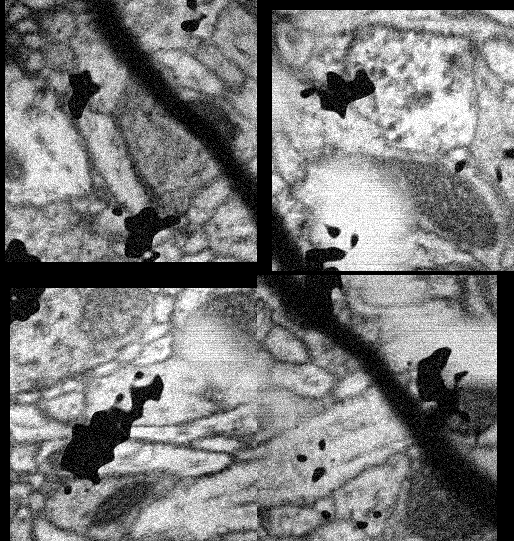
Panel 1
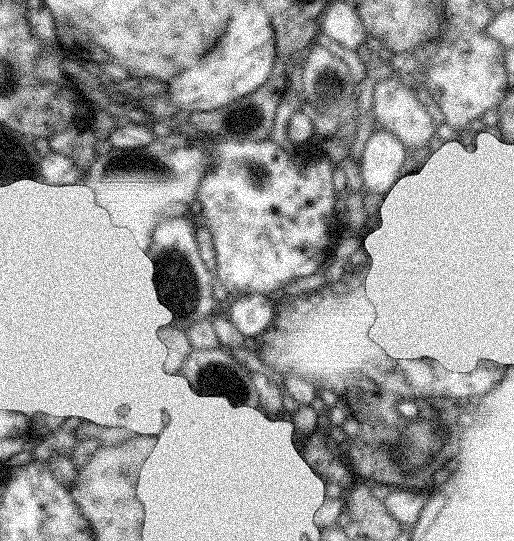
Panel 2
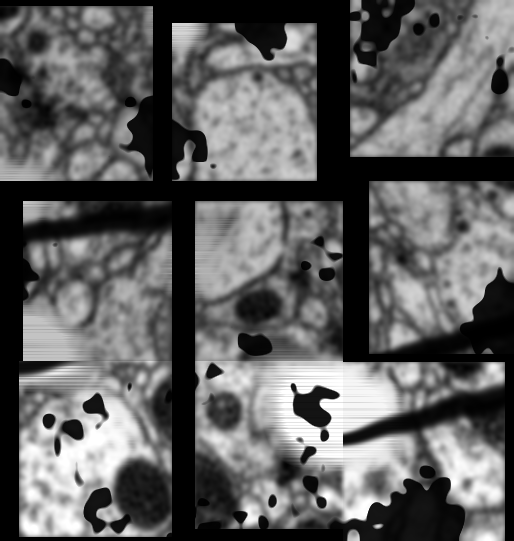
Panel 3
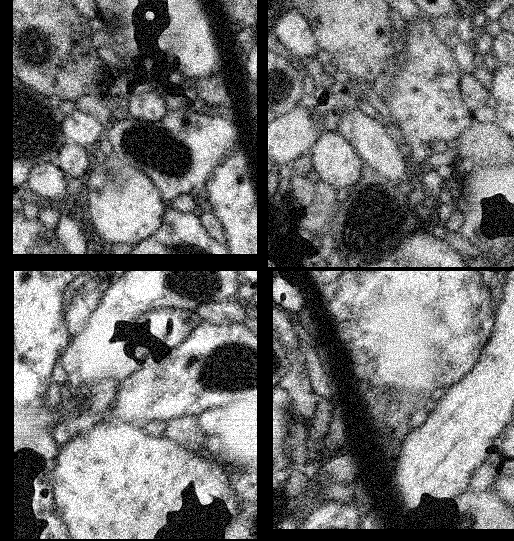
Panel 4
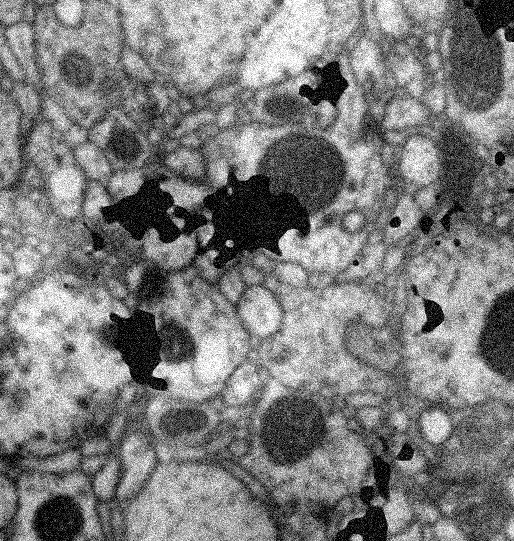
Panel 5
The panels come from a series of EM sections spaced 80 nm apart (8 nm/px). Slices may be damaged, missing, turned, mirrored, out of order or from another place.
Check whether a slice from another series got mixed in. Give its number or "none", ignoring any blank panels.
1

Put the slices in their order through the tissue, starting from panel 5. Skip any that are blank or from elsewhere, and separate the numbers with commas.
5, 3, 2, 4

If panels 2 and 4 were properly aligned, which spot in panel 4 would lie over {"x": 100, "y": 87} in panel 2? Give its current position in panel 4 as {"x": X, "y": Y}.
{"x": 122, "y": 53}

